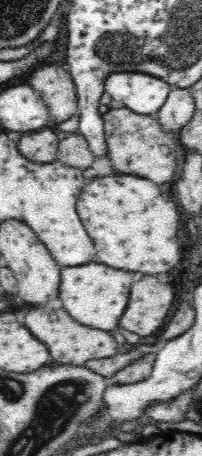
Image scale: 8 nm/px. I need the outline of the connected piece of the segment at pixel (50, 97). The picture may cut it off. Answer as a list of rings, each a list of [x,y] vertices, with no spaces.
[[[40,65],[32,70],[28,84],[41,94],[53,122],[64,122],[78,112],[77,92],[67,67]]]

